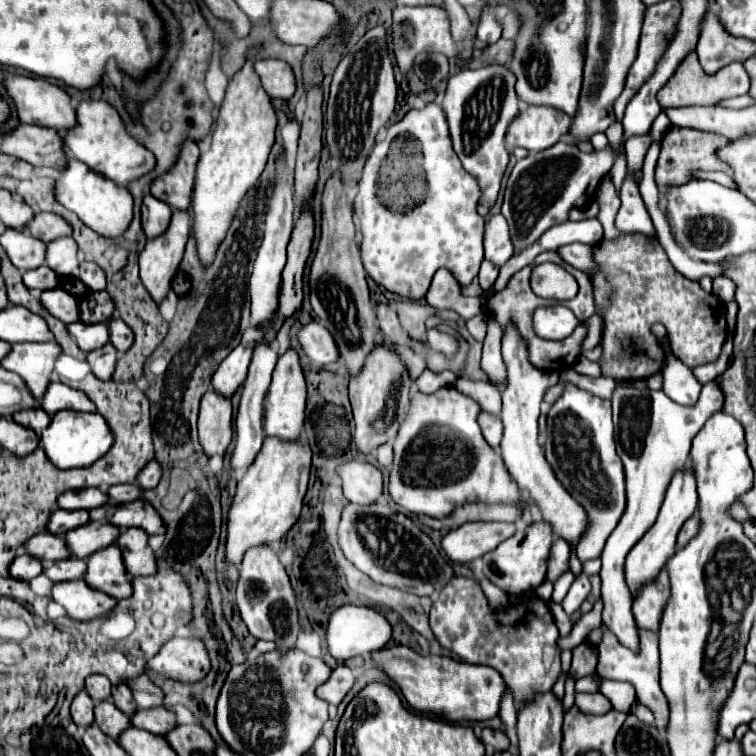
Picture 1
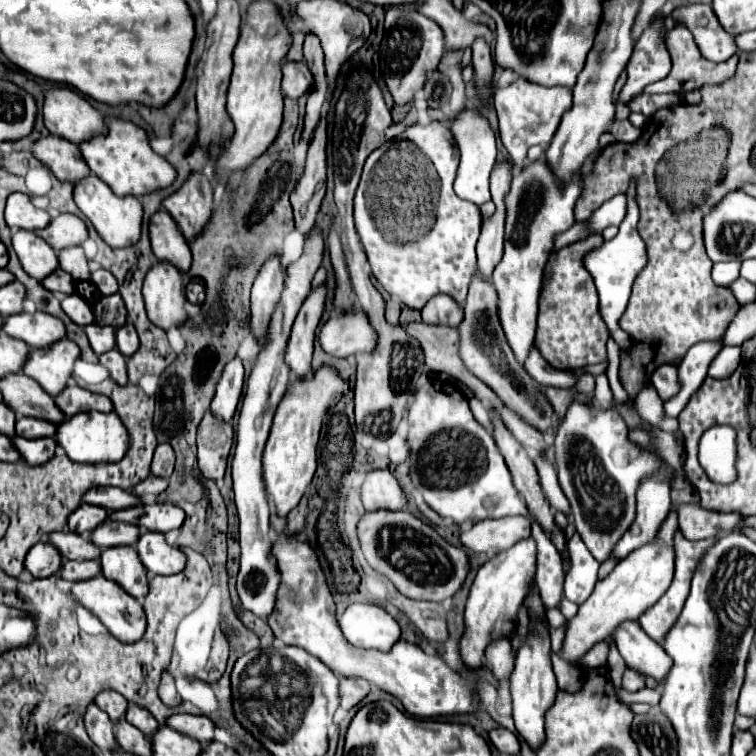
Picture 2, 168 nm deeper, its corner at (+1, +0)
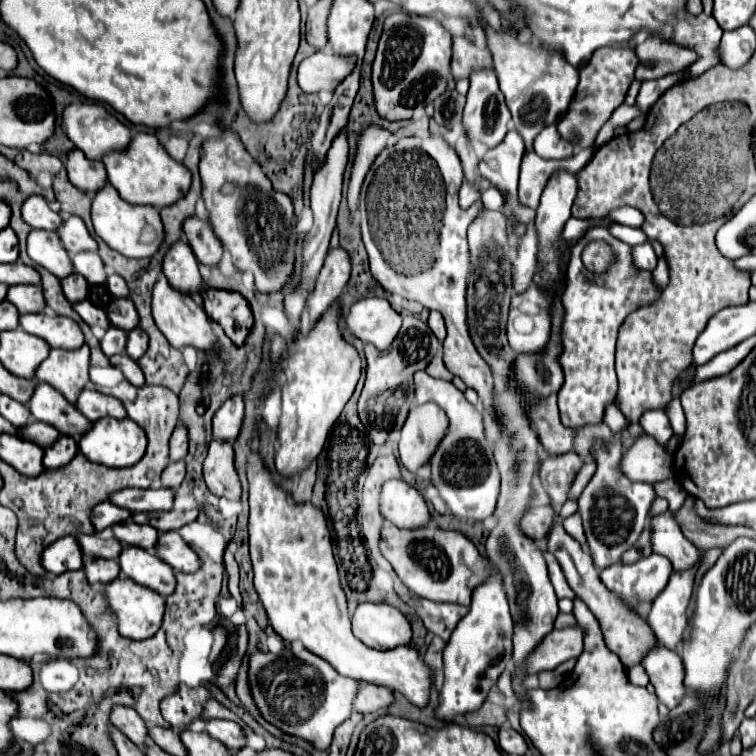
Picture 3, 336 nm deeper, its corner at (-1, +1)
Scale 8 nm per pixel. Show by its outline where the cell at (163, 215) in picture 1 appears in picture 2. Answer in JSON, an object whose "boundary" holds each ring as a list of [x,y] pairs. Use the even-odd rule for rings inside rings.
{"boundary":[[[166,211],[156,213],[150,221],[150,241],[158,261],[172,263],[180,273],[186,273],[190,269],[190,247],[182,231],[178,231],[178,225],[174,223],[174,219],[170,219],[170,215],[166,215]]]}

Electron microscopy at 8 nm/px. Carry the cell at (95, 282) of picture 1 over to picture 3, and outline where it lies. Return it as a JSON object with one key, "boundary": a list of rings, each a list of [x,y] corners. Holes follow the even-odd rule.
{"boundary":[[[118,274],[108,276],[106,286],[108,286],[108,290],[110,290],[116,298],[124,298],[124,296],[128,296],[128,286],[126,286],[124,278],[122,278],[122,276],[118,276]]]}

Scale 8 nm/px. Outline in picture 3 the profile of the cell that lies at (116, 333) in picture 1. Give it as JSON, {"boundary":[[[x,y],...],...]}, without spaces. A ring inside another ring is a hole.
{"boundary":[[[134,328],[128,332],[128,344],[126,344],[126,352],[132,360],[138,360],[148,348],[148,336],[142,328]]]}

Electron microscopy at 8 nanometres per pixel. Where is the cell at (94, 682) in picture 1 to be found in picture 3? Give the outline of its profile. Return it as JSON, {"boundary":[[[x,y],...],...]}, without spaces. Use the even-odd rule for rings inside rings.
{"boundary":[[[116,704],[116,706],[112,706],[110,722],[112,722],[118,730],[122,730],[136,746],[144,748],[144,744],[146,744],[146,724],[144,724],[144,720],[136,714],[136,710],[126,708],[124,704]]]}

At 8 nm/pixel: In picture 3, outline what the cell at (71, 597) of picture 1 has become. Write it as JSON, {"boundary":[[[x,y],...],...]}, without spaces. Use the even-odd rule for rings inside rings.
{"boundary":[[[118,576],[110,584],[106,584],[104,592],[106,592],[108,606],[110,606],[110,610],[116,616],[116,624],[118,624],[120,636],[130,638],[130,640],[146,640],[146,638],[150,638],[150,636],[156,634],[156,630],[162,624],[164,596],[154,594],[154,590],[146,590],[146,588],[138,586],[136,582],[132,582],[126,576]]]}

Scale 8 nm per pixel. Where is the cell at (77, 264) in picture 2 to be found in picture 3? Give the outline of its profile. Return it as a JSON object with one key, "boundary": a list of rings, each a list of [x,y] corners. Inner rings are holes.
{"boundary":[[[78,252],[72,258],[74,272],[82,274],[90,284],[102,284],[106,280],[104,264],[96,252]]]}

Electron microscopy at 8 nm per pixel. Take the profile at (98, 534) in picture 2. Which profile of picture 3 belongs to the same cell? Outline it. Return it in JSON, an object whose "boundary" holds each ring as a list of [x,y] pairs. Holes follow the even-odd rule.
{"boundary":[[[124,520],[112,526],[114,538],[124,546],[138,546],[142,550],[152,550],[158,538],[158,530],[146,524],[136,524],[134,520]]]}

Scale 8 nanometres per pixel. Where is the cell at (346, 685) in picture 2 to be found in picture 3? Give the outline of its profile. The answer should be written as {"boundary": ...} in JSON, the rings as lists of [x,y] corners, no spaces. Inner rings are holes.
{"boundary":[[[360,684],[360,690],[356,692],[354,698],[354,710],[360,714],[368,714],[374,712],[378,708],[386,708],[392,704],[392,692],[384,686],[376,686],[376,684]]]}

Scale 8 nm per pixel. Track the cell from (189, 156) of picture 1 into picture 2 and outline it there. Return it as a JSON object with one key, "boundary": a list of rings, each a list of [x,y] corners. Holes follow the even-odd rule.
{"boundary":[[[192,173],[180,191],[170,195],[162,205],[176,221],[182,235],[188,241],[194,241],[198,235],[202,235],[214,213],[212,183],[202,173]]]}

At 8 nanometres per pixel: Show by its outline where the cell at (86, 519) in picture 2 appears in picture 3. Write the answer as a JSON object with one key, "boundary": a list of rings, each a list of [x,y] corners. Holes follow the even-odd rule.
{"boundary":[[[100,502],[94,506],[92,510],[92,516],[90,516],[90,522],[94,526],[96,532],[102,532],[104,528],[116,524],[116,522],[122,522],[122,520],[128,520],[132,516],[132,512],[124,510],[124,508],[118,508],[110,502]]]}

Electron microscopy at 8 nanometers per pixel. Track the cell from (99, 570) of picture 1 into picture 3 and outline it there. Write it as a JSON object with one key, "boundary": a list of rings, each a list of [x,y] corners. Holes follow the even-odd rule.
{"boundary":[[[124,546],[118,556],[118,566],[120,572],[144,588],[150,588],[162,596],[170,596],[174,592],[174,570],[148,550]]]}

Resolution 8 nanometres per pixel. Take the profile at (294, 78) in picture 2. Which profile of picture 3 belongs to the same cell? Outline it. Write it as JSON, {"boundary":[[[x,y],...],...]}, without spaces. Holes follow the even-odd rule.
{"boundary":[[[314,52],[304,58],[298,66],[298,84],[306,94],[316,94],[320,90],[334,90],[336,84],[350,74],[354,68],[352,58],[340,58],[328,52]]]}

